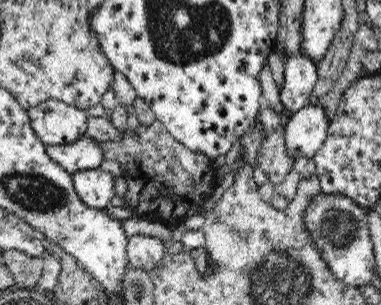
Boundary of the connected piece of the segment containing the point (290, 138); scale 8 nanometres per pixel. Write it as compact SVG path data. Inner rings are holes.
M307 105L302 107L299 111L296 111L291 115L283 127L287 154L289 154L294 161L303 159L303 157L313 160L315 154L321 149L321 146L327 137L327 131L331 122L331 120L327 120L323 106Z

